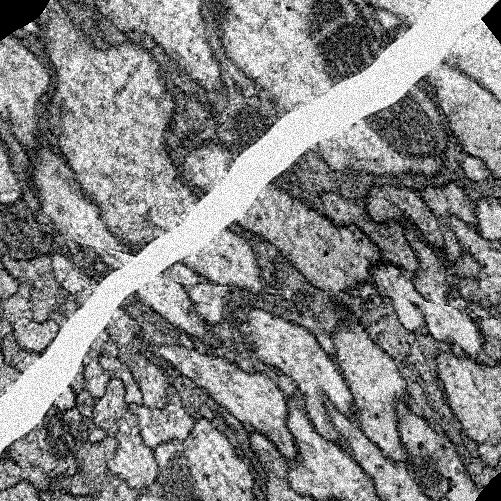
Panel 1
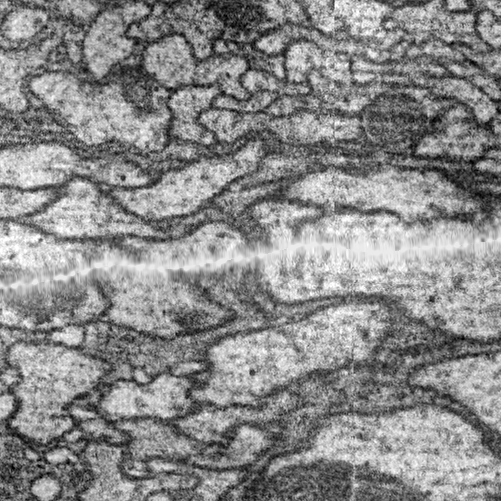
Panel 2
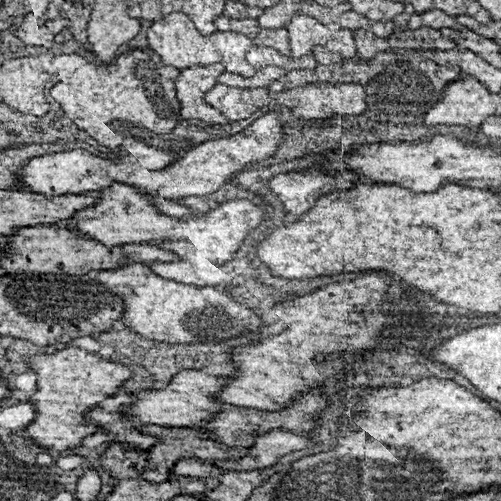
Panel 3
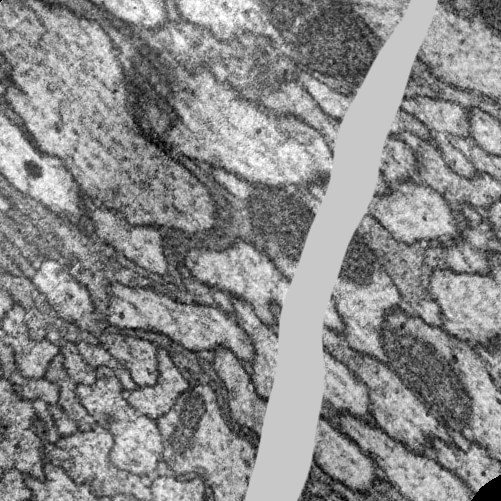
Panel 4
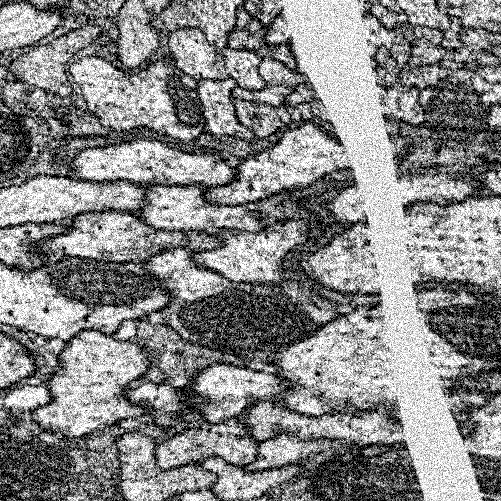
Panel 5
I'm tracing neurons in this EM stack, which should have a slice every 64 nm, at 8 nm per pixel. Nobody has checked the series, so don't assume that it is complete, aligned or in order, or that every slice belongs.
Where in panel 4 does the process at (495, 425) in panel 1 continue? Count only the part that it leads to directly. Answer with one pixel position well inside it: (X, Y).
(479, 306)

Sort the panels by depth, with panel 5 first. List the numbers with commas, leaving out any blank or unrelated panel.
5, 4, 3, 2, 1

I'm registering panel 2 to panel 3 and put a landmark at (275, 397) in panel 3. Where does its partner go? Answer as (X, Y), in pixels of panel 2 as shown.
(265, 397)

